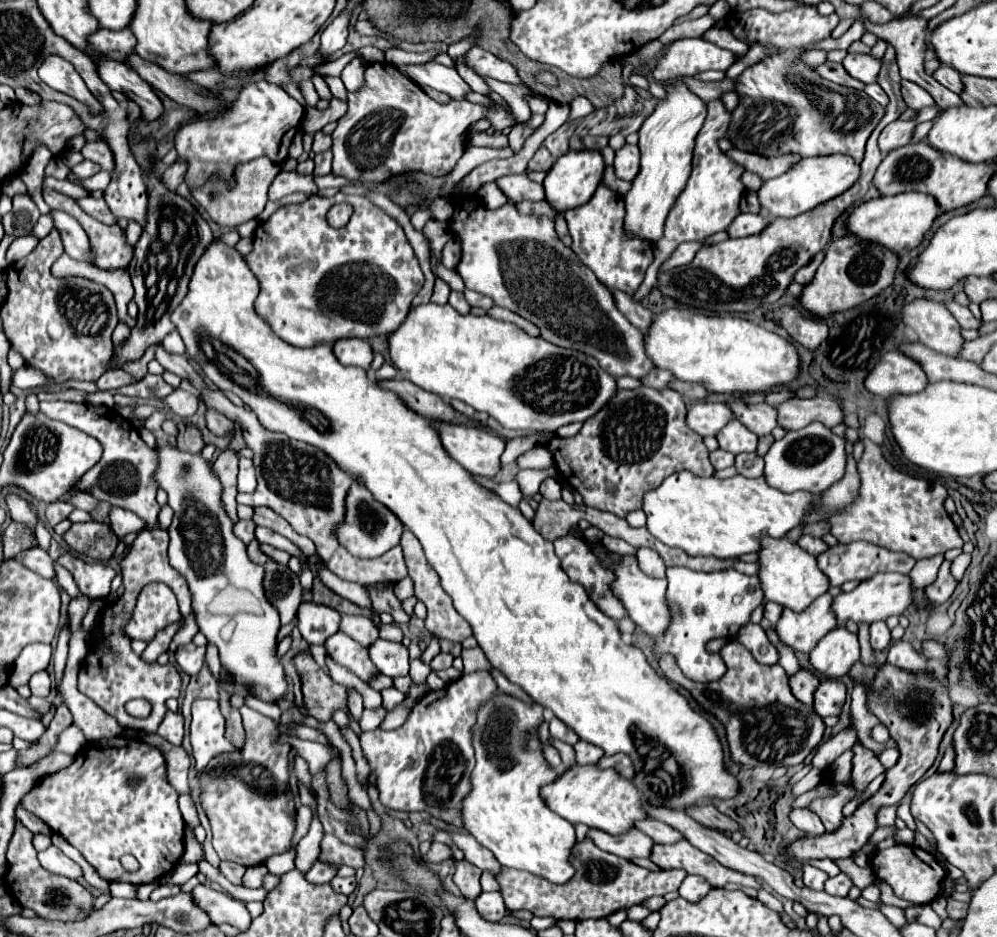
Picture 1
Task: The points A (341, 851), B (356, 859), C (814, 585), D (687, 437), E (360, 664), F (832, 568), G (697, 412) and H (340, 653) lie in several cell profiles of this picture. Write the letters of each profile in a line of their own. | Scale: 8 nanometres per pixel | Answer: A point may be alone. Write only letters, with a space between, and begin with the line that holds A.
A B
C
D
E H
F
G

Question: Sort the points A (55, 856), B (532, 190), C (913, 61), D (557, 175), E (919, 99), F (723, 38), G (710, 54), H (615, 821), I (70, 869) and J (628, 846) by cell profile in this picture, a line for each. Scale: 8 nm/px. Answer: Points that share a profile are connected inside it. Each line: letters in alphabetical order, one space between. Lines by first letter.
A I
B
C
D
E
F
G
H
J

